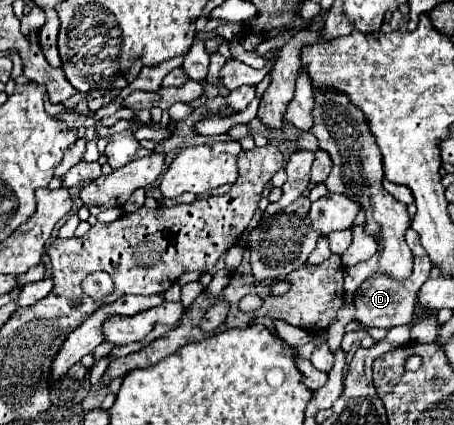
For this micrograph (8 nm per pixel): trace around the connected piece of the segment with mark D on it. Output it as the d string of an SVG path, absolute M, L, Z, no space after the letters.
M414 229L406 231L406 243L412 251L412 259L414 259L414 269L412 275L406 281L394 281L390 277L386 277L384 273L376 273L372 277L368 277L360 289L354 295L354 305L356 305L356 315L354 319L360 321L366 327L396 327L396 325L406 325L410 323L412 315L414 315L414 307L416 307L416 295L420 291L420 287L424 285L424 281L430 275L432 263L426 255L426 251L422 251L422 245L418 243L418 233Z

